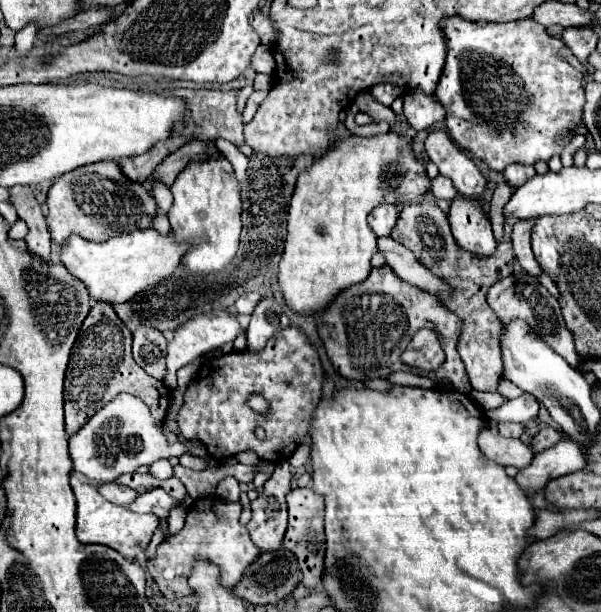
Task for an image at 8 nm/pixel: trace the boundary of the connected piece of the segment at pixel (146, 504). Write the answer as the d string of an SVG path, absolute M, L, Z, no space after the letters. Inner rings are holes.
M155 488L147 494L139 494L135 498L135 502L129 504L129 510L133 512L153 512L159 518L167 516L169 510L175 506L175 500L163 490L163 488Z

